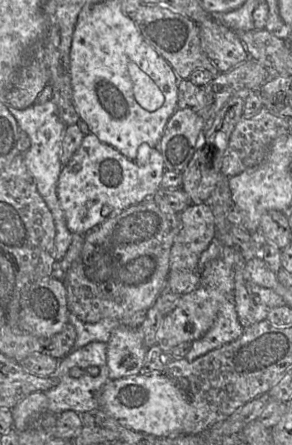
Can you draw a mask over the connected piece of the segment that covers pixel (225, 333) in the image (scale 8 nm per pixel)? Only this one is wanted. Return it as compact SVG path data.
M226 301L219 309L213 326L200 339L192 342L190 351L185 356L188 362L237 340L244 328L239 322L234 301Z

